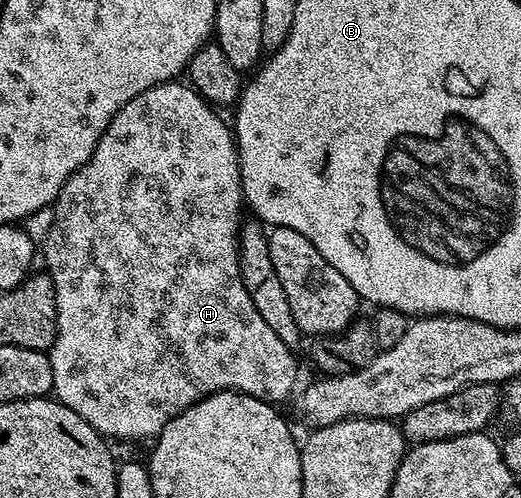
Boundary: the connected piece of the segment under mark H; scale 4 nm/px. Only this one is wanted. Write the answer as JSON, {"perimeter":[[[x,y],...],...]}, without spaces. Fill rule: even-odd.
{"perimeter":[[[181,80],[165,81],[132,98],[114,116],[104,135],[96,143],[88,163],[84,163],[71,175],[60,191],[52,208],[54,222],[44,237],[46,242],[45,272],[49,273],[56,291],[58,330],[54,345],[48,350],[52,363],[53,396],[66,405],[80,419],[84,419],[103,438],[119,437],[122,441],[134,441],[137,437],[157,438],[164,426],[176,415],[203,401],[211,393],[243,393],[261,401],[279,403],[294,389],[298,381],[298,365],[294,362],[295,350],[276,339],[276,331],[264,323],[252,295],[242,282],[238,266],[238,230],[244,220],[244,198],[241,184],[218,185],[218,169],[210,165],[206,154],[206,109],[208,102],[189,84]]]}

